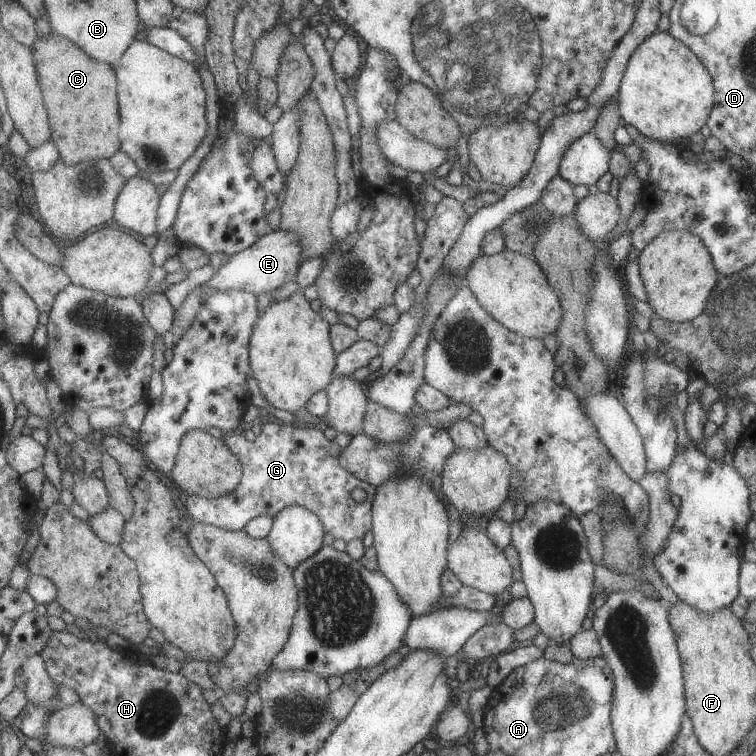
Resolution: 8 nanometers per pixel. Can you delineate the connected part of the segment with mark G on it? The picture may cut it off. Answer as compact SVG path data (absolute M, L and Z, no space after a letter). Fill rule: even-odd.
M273 422L261 425L260 435L254 441L237 432L224 437L233 454L244 464L244 478L228 495L214 499L190 495L185 506L193 522L239 530L245 529L247 524L260 516L276 517L288 506L301 505L321 517L328 534L346 543L363 539L374 527L373 507L377 487L361 480L340 463L342 448L321 430L299 428L291 422ZM355 488L365 491L361 502L351 496Z

